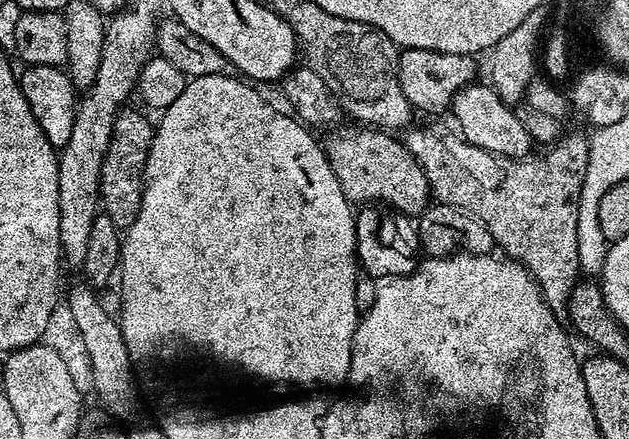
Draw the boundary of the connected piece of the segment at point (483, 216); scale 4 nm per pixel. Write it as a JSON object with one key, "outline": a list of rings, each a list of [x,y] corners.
{"outline":[[[416,127],[404,132],[403,142],[415,161],[419,161],[429,182],[430,196],[443,205],[458,207],[477,220],[492,237],[494,244],[498,248],[501,246],[505,250],[502,252],[513,262],[521,264],[537,282],[537,288],[541,290],[551,313],[558,317],[564,316],[569,310],[573,287],[582,274],[575,225],[579,193],[583,189],[583,177],[589,164],[588,138],[584,134],[566,134],[560,142],[545,151],[546,155],[530,153],[524,159],[509,159],[506,155],[493,155],[489,151],[473,147],[460,134],[448,135],[441,127]]]}

